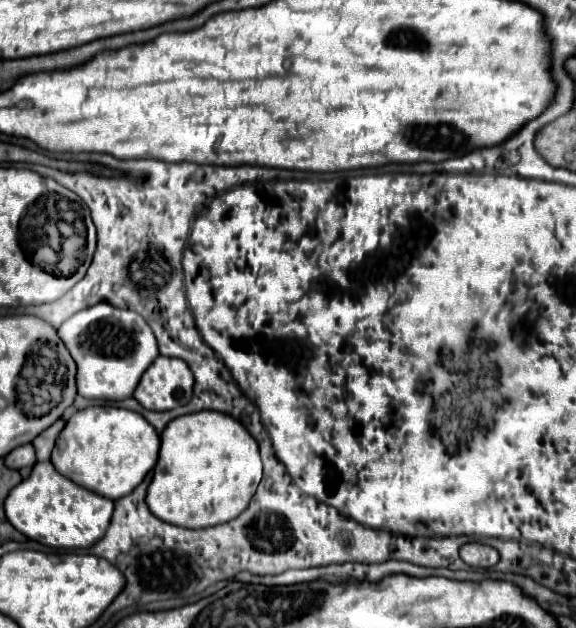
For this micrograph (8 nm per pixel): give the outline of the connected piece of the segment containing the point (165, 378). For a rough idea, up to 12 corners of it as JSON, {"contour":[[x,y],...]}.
{"contour":[[159,356],[135,398],[147,410],[173,410],[193,396],[193,372]]}

